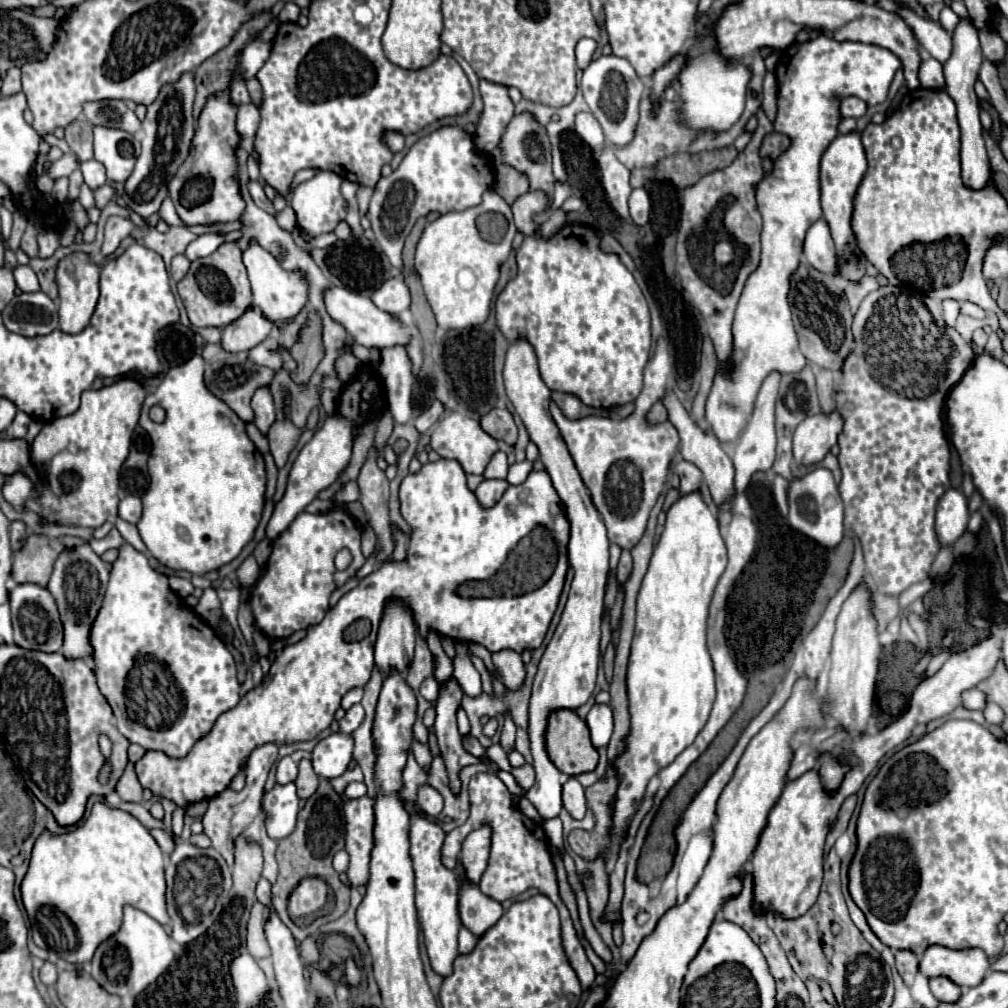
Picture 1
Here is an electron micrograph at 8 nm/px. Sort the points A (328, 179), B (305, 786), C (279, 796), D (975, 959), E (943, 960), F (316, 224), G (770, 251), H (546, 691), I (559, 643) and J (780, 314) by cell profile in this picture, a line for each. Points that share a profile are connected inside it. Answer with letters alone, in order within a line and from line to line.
A F
B
C
D E
G J
H I

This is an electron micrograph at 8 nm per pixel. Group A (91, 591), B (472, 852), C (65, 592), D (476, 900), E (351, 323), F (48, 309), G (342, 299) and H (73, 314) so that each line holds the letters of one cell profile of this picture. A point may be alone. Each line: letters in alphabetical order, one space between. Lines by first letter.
A C
B
D
E G
F
H

